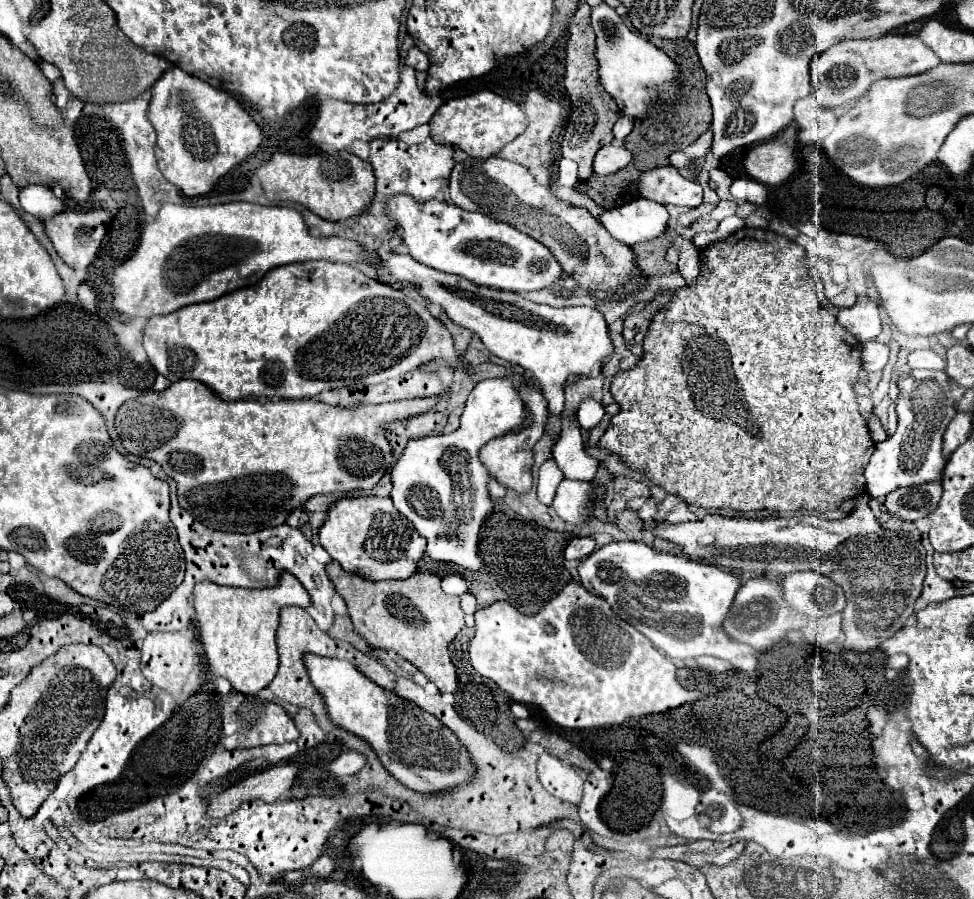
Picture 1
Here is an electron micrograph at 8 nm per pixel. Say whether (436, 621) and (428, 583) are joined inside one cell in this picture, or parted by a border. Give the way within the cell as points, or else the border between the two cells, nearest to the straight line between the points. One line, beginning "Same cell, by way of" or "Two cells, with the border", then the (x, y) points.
Same cell, by way of (426, 603)

